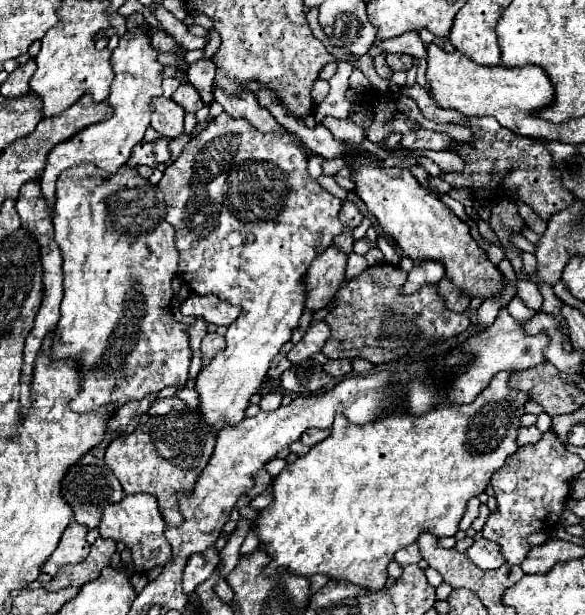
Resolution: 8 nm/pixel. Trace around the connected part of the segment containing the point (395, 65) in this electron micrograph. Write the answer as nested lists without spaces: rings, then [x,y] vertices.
[[[386,55],[386,61],[392,67],[392,71],[408,71],[414,65],[412,57],[408,55]]]

